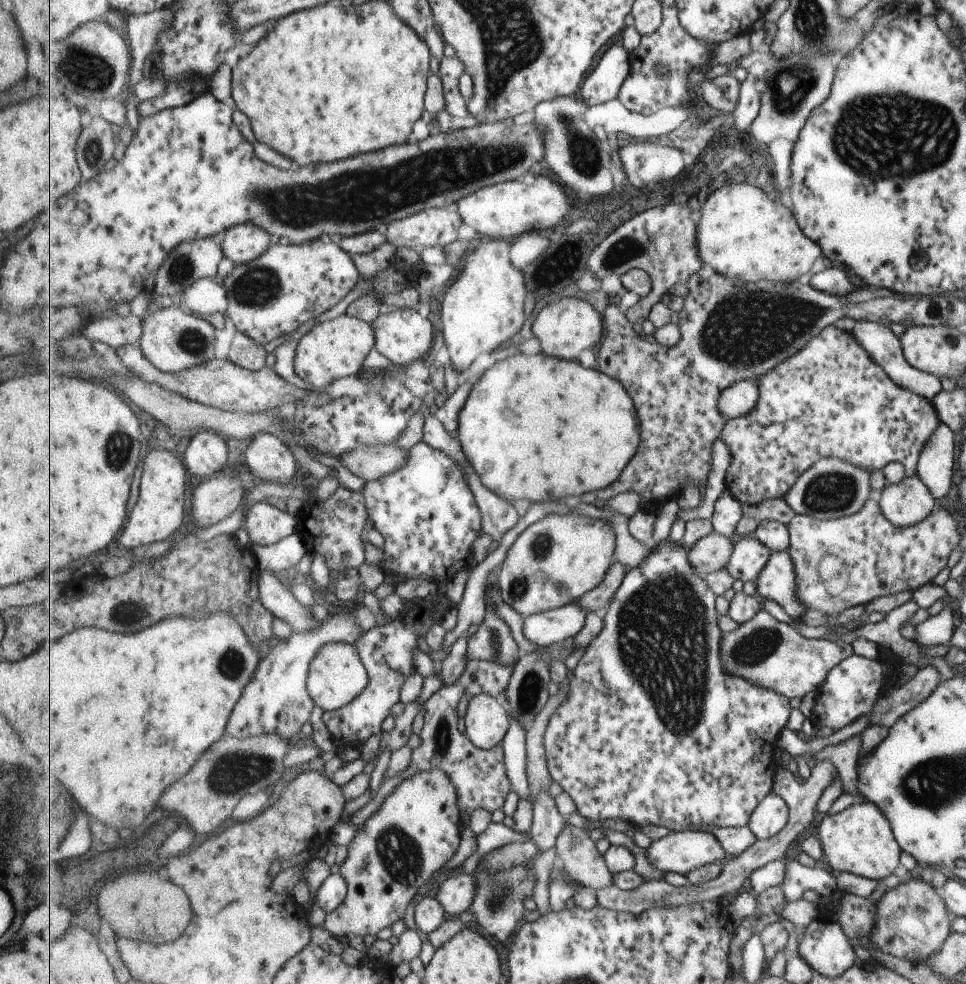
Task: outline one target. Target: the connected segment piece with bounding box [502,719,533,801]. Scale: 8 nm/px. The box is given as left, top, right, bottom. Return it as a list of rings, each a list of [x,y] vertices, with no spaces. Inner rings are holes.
[[[514,719],[510,730],[502,742],[506,750],[506,769],[519,798],[532,800],[527,766],[527,731]]]

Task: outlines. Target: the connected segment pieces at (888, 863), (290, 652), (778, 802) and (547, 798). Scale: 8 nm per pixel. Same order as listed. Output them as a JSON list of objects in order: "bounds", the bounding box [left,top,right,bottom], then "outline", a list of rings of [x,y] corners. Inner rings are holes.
[{"bounds":[816,800,900,881],"outline":[[[858,800],[832,815],[825,815],[816,830],[825,860],[832,869],[880,881],[900,870],[899,853],[890,824],[883,813],[869,801]]]},{"bounds":[225,609,366,740],"outline":[[[347,609],[346,612],[330,616],[319,629],[307,634],[294,633],[288,641],[273,642],[270,652],[259,663],[254,679],[234,708],[225,735],[246,739],[273,733],[287,740],[301,738],[301,728],[311,718],[316,705],[308,689],[308,674],[314,656],[327,643],[353,645],[366,634],[361,624],[353,620],[351,613],[354,610]]]},{"bounds":[748,792,789,839],"outline":[[[771,792],[758,804],[754,814],[750,816],[748,827],[758,839],[768,839],[774,834],[785,832],[789,819],[789,805],[781,798],[781,795]]]},{"bounds":[530,791,568,854],"outline":[[[548,791],[541,793],[534,802],[534,821],[530,834],[539,854],[555,848],[560,832],[568,820],[557,810],[555,800]]]}]

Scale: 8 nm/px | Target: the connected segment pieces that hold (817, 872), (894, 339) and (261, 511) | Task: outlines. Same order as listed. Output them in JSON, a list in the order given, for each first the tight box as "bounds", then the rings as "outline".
[{"bounds":[784,857,836,902],"outline":[[[795,857],[786,860],[786,884],[784,887],[787,902],[799,900],[803,896],[804,888],[817,887],[821,892],[833,894],[836,890],[834,879],[823,869],[813,869],[803,866]]]},{"bounds":[852,321,941,400],"outline":[[[857,321],[852,328],[855,340],[869,353],[870,357],[884,370],[884,373],[901,388],[914,392],[920,397],[931,400],[941,387],[939,379],[929,373],[922,373],[916,368],[909,366],[902,355],[902,348],[898,336],[893,335],[889,327],[879,325],[872,321]]]},{"bounds":[243,501,298,546],"outline":[[[261,501],[251,503],[246,515],[243,516],[243,524],[248,530],[251,542],[263,546],[275,544],[298,530],[296,516]]]}]

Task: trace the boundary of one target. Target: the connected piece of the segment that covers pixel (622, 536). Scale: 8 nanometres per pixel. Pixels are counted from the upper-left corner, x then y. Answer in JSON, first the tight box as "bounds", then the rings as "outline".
{"bounds":[607,513,654,570],"outline":[[[620,513],[607,519],[613,526],[617,536],[617,551],[615,551],[615,562],[622,562],[628,566],[628,570],[639,565],[644,565],[644,560],[654,549],[653,545],[639,542],[630,531],[630,516]]]}

